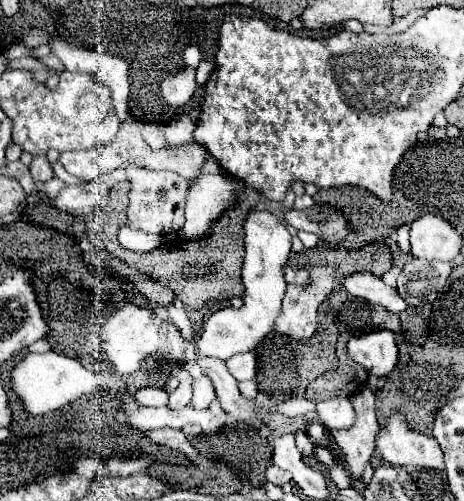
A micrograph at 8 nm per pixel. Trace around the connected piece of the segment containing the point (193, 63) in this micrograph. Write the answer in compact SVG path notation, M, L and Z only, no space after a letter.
M188 47L188 49L184 51L184 63L190 65L190 67L198 67L202 59L204 59L204 57L202 57L202 51L200 51L198 47Z

